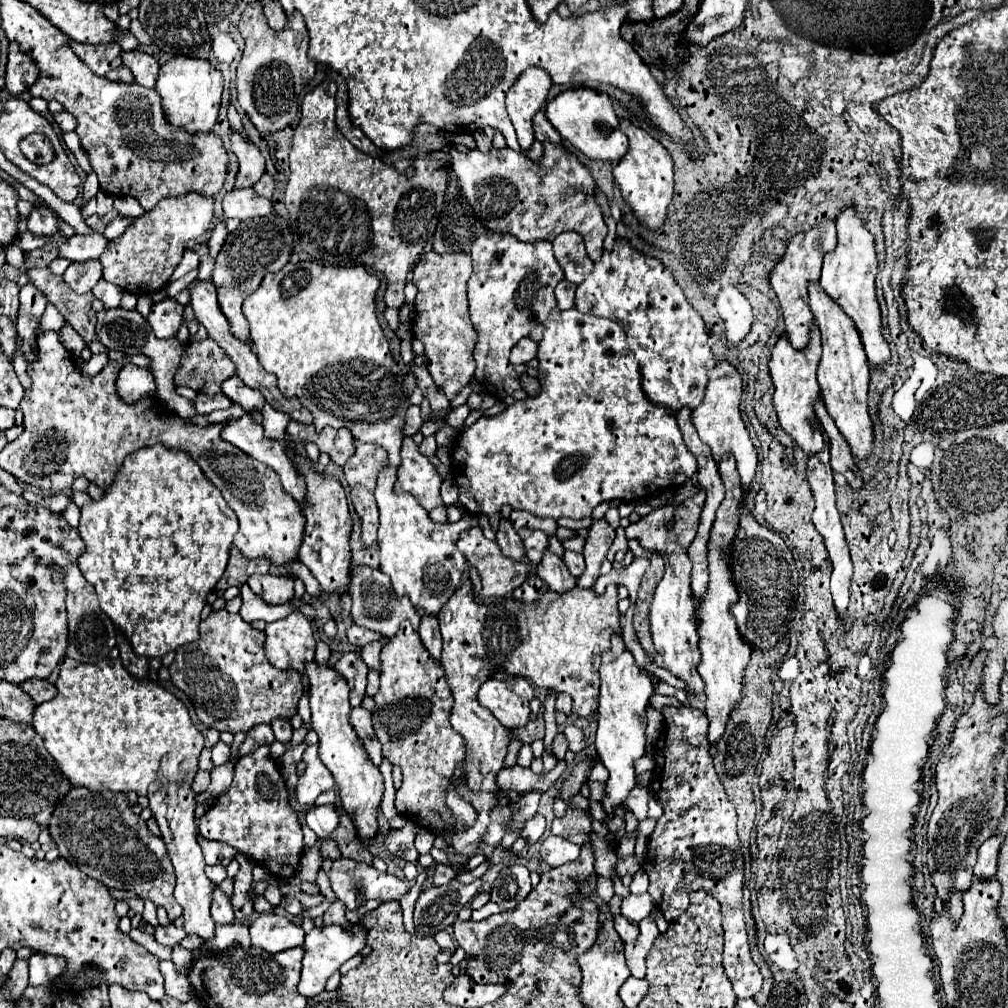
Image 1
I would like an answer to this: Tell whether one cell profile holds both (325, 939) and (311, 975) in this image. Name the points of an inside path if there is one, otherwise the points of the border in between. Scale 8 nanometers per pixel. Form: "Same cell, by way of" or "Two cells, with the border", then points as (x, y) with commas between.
Same cell, by way of (315, 966)

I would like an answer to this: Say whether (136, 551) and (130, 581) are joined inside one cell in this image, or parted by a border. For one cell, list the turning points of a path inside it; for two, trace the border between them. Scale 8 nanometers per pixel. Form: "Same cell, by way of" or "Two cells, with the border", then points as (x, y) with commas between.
Same cell, by way of (144, 563), (132, 576)

